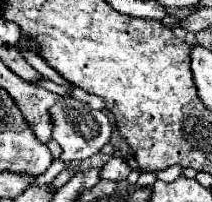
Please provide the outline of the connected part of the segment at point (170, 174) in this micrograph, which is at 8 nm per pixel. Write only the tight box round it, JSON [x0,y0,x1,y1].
[155,166,183,182]

